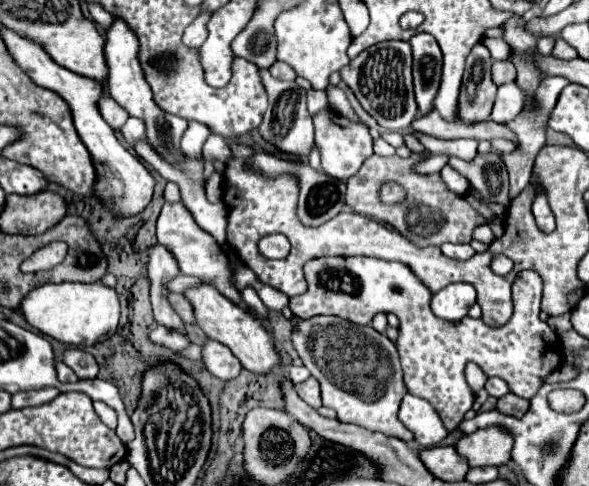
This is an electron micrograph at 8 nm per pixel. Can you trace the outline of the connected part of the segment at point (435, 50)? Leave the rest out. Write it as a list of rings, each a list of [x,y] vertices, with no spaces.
[[[427,33],[413,35],[409,43],[413,49],[413,79],[419,115],[425,115],[433,109],[433,99],[441,81],[443,57],[437,41]]]

